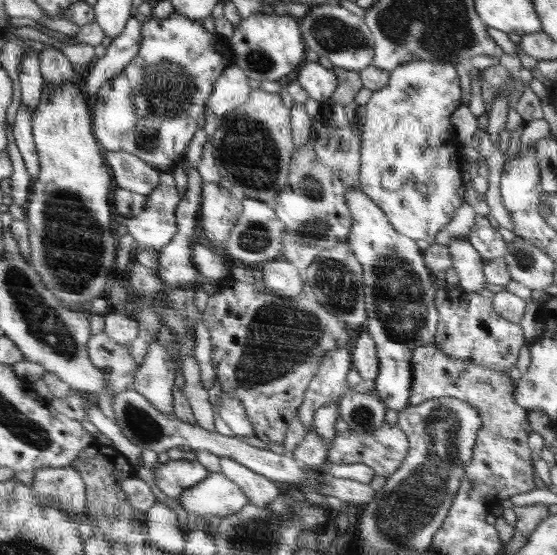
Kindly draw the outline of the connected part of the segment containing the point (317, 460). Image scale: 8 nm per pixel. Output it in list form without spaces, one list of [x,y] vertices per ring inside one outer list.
[[[308,431],[305,438],[295,445],[290,454],[301,469],[316,472],[327,463],[330,447],[331,445],[325,443],[315,431]]]

